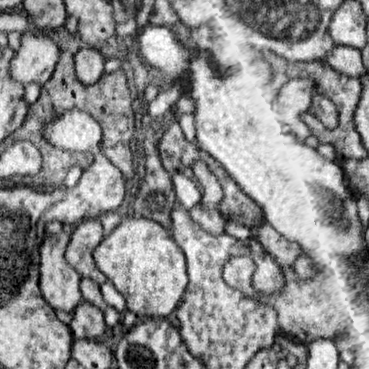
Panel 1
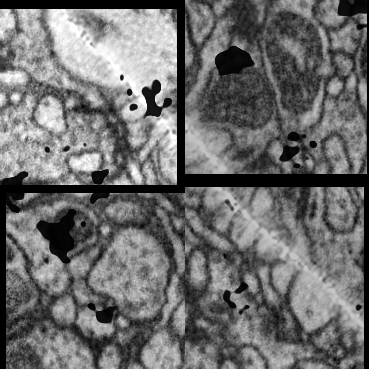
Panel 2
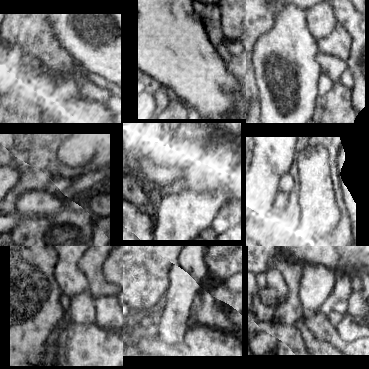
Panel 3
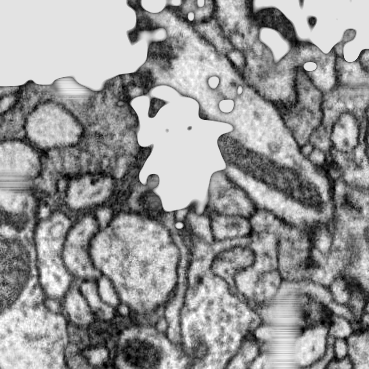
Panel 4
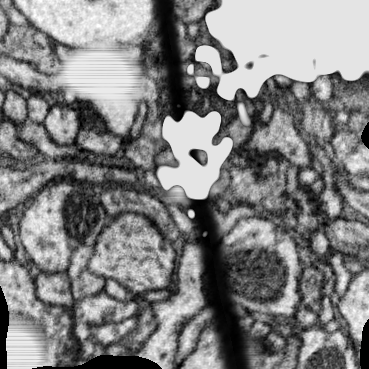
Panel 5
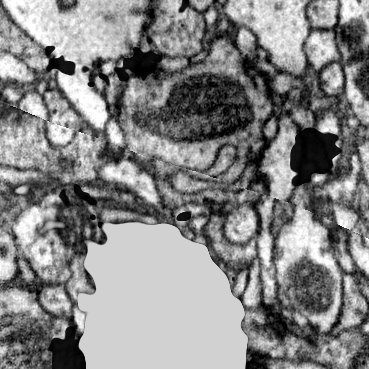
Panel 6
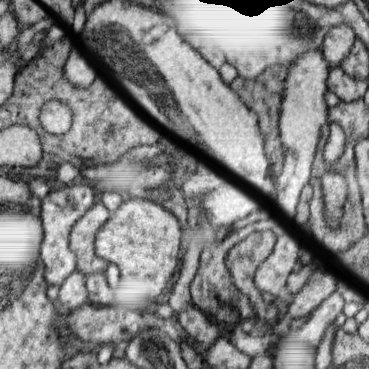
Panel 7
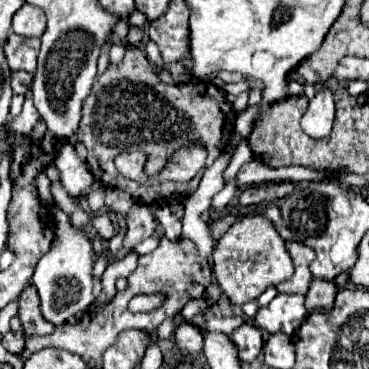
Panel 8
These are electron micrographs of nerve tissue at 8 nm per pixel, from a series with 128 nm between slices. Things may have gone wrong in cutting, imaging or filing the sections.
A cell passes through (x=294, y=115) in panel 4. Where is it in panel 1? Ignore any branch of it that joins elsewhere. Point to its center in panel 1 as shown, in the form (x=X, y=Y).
(x=323, y=109)

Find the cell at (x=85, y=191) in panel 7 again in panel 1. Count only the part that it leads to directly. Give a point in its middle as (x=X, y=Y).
(x=59, y=283)

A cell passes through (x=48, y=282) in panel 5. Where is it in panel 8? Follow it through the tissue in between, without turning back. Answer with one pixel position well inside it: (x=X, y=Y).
(x=319, y=297)

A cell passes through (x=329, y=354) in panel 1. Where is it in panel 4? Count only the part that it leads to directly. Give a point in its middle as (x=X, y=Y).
(x=310, y=347)

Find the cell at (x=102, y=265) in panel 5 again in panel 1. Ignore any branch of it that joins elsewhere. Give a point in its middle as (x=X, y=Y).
(x=141, y=260)

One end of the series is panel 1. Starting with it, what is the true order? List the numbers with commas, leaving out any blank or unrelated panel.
1, 4, 7, 3, 2, 8, 6, 5

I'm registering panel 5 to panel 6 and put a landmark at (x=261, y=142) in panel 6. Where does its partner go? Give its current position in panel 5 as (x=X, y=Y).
(x=256, y=152)

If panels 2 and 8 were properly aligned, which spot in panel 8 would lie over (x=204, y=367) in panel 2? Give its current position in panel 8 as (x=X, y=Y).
(x=164, y=359)

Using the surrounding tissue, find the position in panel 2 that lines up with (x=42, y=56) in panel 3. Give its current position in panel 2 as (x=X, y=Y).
(x=59, y=68)

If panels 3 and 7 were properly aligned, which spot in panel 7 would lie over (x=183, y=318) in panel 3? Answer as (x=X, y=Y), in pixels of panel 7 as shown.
(x=181, y=307)

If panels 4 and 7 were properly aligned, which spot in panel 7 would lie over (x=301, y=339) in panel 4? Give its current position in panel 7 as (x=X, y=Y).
(x=314, y=324)

